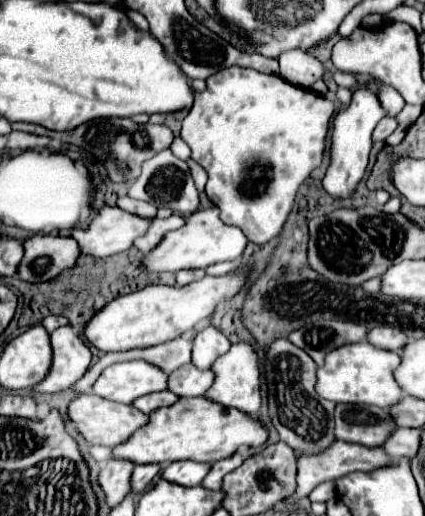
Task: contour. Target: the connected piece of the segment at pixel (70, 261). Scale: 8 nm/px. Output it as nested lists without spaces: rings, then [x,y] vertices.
[[[31,236],[25,244],[25,256],[19,264],[19,278],[27,282],[47,282],[57,278],[63,270],[69,270],[77,264],[77,258],[81,254],[79,244],[71,236]]]

